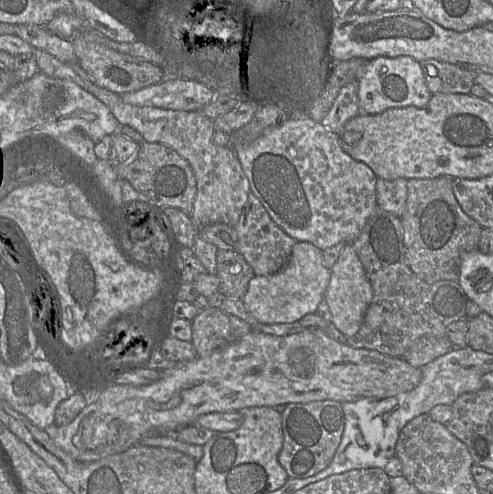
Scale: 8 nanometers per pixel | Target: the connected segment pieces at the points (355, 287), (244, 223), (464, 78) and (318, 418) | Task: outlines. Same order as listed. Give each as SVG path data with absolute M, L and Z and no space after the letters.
M346 244L330 269L330 281L324 299L329 306L333 325L347 338L359 331L372 297L373 290L366 272L351 244Z
M251 191L234 228L237 234L236 251L252 267L255 275L274 274L288 262L296 241L273 222L264 206Z
M427 59L420 62L430 93L469 94L474 82L474 72L447 62Z
M335 400L290 403L282 415L283 446L278 455L289 478L307 478L329 466L341 442L345 417L340 402Z

